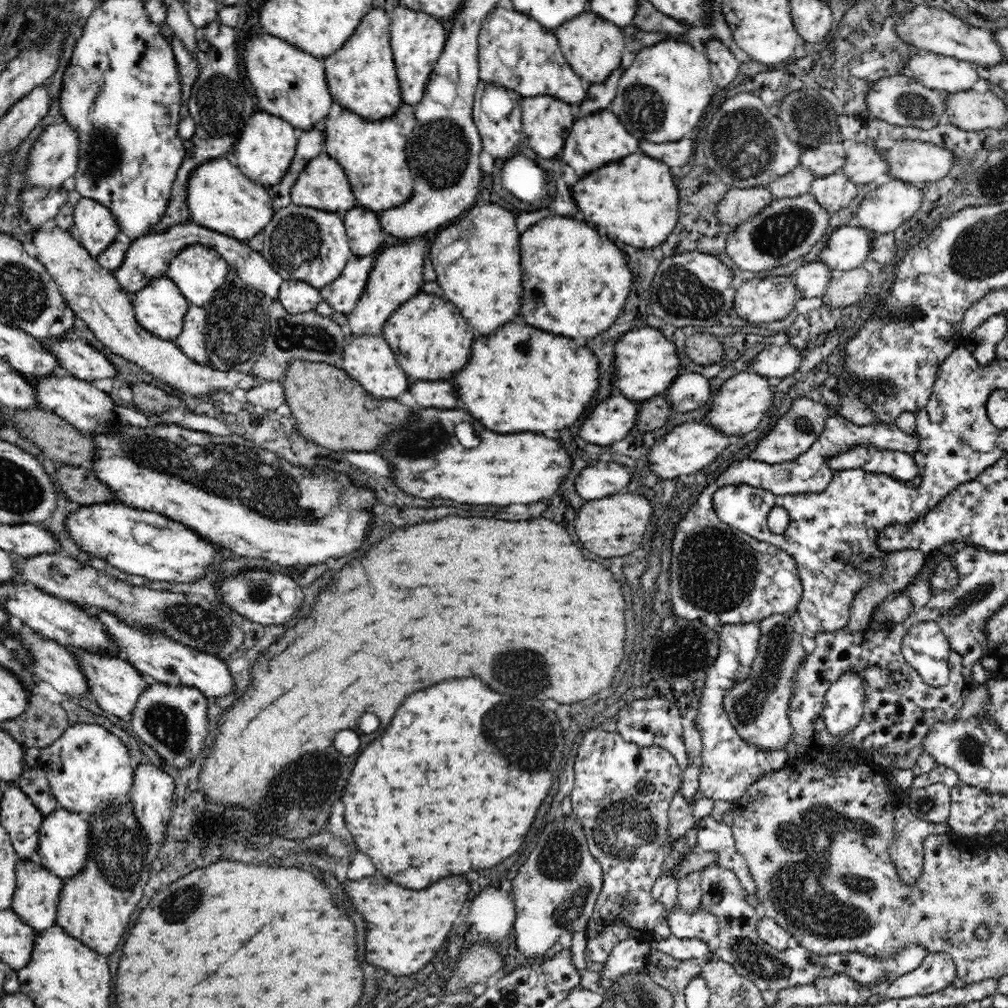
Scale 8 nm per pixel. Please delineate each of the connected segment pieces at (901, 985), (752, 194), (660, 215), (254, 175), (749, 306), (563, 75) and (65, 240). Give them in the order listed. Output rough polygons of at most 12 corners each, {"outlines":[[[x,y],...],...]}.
{"outlines":[[[928,953],[916,970],[896,976],[870,1005],[928,996],[952,985],[948,953]],[[731,187],[716,217],[733,229],[774,199],[767,187]],[[630,154],[584,176],[584,218],[636,248],[678,224],[664,162]],[[256,110],[231,159],[263,186],[278,183],[298,144],[288,121]],[[792,277],[751,279],[733,309],[747,322],[785,319],[800,298]],[[497,6],[478,38],[481,81],[575,104],[586,86],[556,36]],[[38,227],[35,258],[95,340],[168,388],[208,398],[262,381],[188,358],[74,233]]]}

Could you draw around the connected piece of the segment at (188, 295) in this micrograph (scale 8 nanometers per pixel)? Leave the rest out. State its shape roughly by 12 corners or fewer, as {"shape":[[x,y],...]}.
{"shape":[[196,243],[172,258],[166,277],[203,308],[229,265]]}

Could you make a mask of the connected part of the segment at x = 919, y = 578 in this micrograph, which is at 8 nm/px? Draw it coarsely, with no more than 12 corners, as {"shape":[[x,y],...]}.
{"shape":[[932,551],[919,574],[904,588],[914,612],[928,606],[934,572],[946,554]]}

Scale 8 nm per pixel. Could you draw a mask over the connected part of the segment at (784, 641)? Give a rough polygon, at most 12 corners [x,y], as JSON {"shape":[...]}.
{"shape":[[787,614],[760,621],[749,677],[723,702],[763,753],[792,738],[787,703],[806,655]]}

